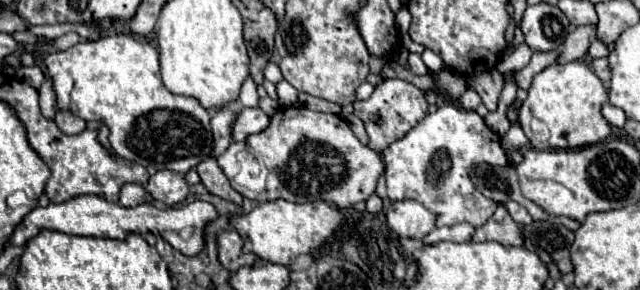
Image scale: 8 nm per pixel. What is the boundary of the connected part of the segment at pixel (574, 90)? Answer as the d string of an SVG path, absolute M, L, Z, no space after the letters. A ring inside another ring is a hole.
M577 60L577 62L567 62L567 64L553 64L535 76L529 88L529 96L521 104L519 120L521 120L525 136L537 150L585 148L585 146L603 142L611 134L611 124L601 114L601 106L607 102L607 98L609 98L609 90L595 76L593 68L587 62ZM533 120L543 122L543 126L549 132L547 140L541 140L533 132L531 128Z

